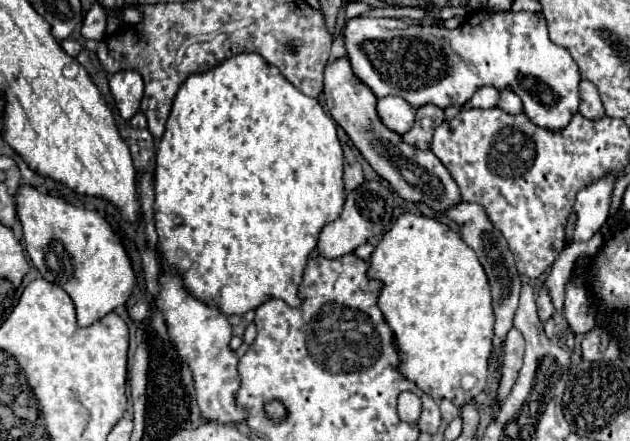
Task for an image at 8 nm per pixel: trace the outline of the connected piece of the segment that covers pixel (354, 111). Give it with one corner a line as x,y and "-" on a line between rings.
347,58
335,60
325,68
325,102
335,118
335,122
347,132
351,142
359,148
363,158
371,164
371,168
391,184
391,188
407,202
425,202
435,212
445,212
451,206
457,206
461,200
459,186
451,178
449,170
441,164
441,160
431,150
411,148
401,142
401,136
383,126
377,116
375,94
355,78
351,72
351,64

